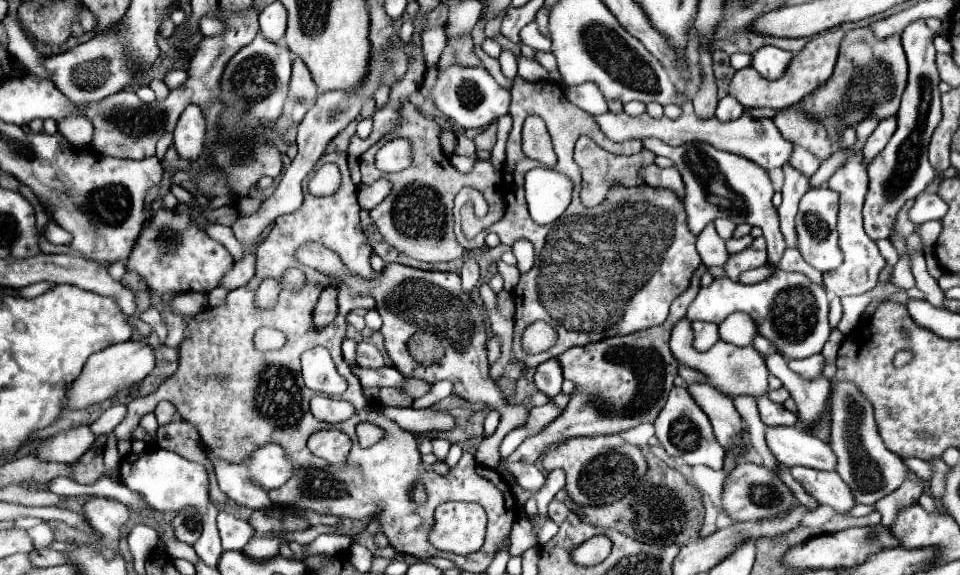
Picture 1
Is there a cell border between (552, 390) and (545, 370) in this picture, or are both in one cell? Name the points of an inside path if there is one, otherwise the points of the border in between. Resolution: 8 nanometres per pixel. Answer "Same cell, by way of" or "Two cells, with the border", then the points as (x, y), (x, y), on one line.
Same cell, by way of (555, 385)

